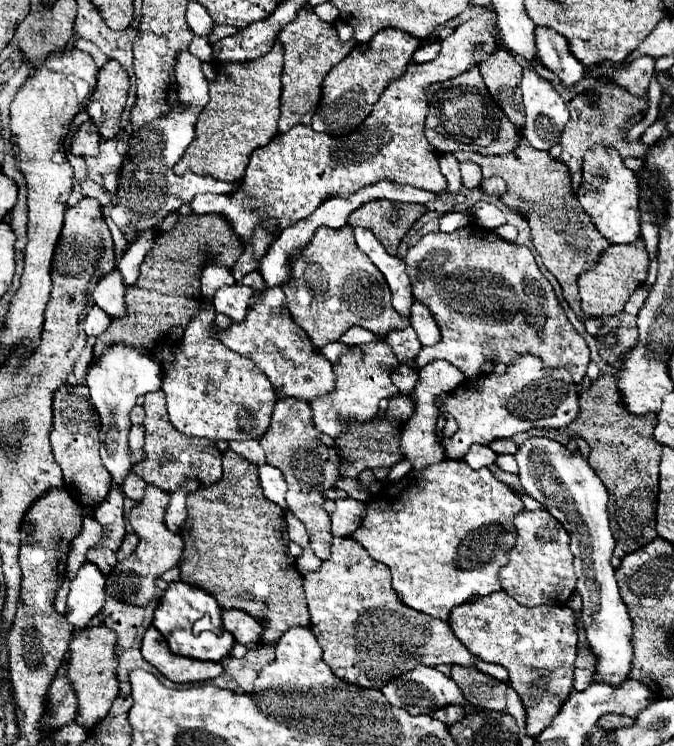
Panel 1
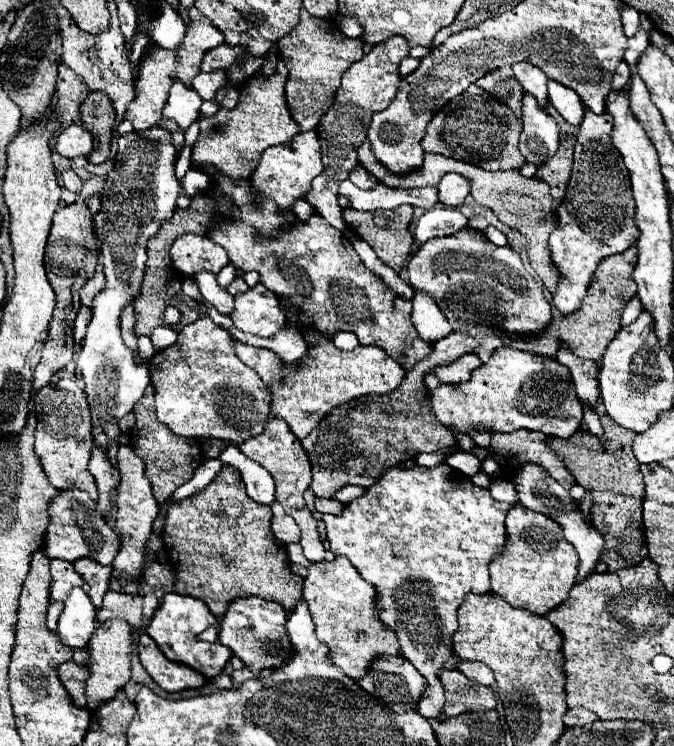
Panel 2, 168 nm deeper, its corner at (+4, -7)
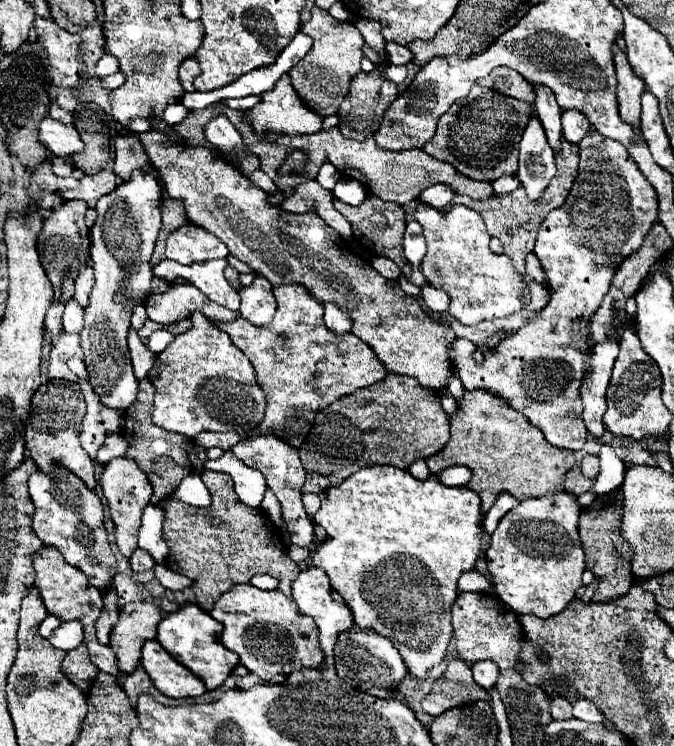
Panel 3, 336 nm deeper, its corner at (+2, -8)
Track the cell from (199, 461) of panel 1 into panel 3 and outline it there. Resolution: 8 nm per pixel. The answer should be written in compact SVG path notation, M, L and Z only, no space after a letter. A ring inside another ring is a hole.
M148 378L140 380L138 400L124 412L126 424L124 424L124 430L122 430L122 436L128 440L126 456L132 458L146 472L146 476L148 476L152 488L154 488L150 504L158 504L166 494L170 494L178 488L182 478L186 478L188 474L194 472L194 466L192 466L190 456L188 456L190 448L194 446L194 440L190 440L188 436L182 436L182 434L174 434L174 432L168 432L164 428L158 428L152 422L154 394L156 394L156 390L154 390L152 382Z

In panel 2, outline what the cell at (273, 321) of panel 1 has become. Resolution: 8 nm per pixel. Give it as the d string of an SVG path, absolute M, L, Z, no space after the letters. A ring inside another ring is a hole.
M260 283L250 287L246 293L236 295L232 319L238 329L258 337L272 337L286 323L278 297Z

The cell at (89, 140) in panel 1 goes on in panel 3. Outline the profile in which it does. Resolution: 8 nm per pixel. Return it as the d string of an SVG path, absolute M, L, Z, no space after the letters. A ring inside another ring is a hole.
M48 116L40 122L40 142L44 142L54 156L72 156L84 150L84 142L74 124L64 124Z

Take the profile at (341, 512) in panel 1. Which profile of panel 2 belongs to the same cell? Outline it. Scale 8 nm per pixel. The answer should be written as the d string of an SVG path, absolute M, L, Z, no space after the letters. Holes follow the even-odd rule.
M316 499L314 501L314 509L320 513L340 513L342 511L342 503L334 501L334 499Z

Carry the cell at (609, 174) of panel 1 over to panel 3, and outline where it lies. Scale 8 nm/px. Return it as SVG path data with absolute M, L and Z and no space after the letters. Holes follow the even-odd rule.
M590 128L590 132L582 138L578 148L580 148L578 154L580 166L572 190L560 208L548 212L546 220L538 230L538 238L534 246L534 252L548 276L550 302L532 324L520 328L514 336L504 338L498 346L490 348L484 364L476 364L472 360L476 346L470 340L458 338L456 346L452 346L452 354L456 354L456 376L462 380L464 390L468 392L488 390L492 396L498 396L500 400L508 402L508 406L520 412L530 424L538 426L552 446L568 448L568 450L580 450L586 442L586 432L588 432L580 416L582 402L578 396L582 376L586 372L586 356L590 352L586 344L588 318L602 304L602 298L606 296L612 274L616 270L614 266L620 266L620 262L626 256L630 256L634 250L640 248L642 240L646 238L646 234L650 232L650 228L658 218L656 192L640 172L636 162L630 158L624 144L612 138L604 138L598 130Z

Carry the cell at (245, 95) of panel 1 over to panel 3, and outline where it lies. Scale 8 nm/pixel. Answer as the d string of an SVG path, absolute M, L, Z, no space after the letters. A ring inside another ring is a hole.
M284 74L278 84L264 92L260 96L260 102L244 112L244 122L248 122L252 126L252 130L260 136L260 142L266 142L264 136L276 134L276 136L304 136L304 134L314 134L320 130L322 126L322 118L318 114L314 114L310 108L304 106L304 102L298 98L296 90L290 84L290 76Z

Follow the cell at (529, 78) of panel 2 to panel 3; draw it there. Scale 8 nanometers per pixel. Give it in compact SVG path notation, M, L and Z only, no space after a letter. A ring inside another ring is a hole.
M530 84L536 100L534 100L534 108L536 108L536 116L542 122L544 130L546 130L546 138L550 142L550 146L554 150L558 150L560 140L562 140L562 124L560 124L560 106L552 94L552 90L548 90L548 86L542 84Z

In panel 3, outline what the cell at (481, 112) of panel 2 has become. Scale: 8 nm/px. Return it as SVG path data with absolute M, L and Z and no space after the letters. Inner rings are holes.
M472 86L470 94L450 106L450 110L438 120L436 134L426 142L424 152L430 156L454 164L468 178L492 182L504 174L516 174L518 170L518 142L524 126L532 116L532 106L500 92L492 92L482 86Z

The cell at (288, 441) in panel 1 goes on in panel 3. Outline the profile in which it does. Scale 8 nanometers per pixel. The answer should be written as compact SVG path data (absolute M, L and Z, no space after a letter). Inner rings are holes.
M260 434L260 436L254 436L254 438L242 438L234 448L232 452L248 466L252 468L258 468L264 476L266 476L266 482L268 482L268 488L276 494L276 498L280 500L282 504L282 516L284 516L284 522L286 522L286 528L288 528L288 534L290 534L290 542L296 544L296 546L302 546L302 548L310 548L312 546L312 540L314 540L314 528L312 528L312 522L302 506L302 484L306 480L306 472L302 468L302 462L300 462L300 452L298 448L290 446L288 442L284 442L282 438L278 438L276 434Z

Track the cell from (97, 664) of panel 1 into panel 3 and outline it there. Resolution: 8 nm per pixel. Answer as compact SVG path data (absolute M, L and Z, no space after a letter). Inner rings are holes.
M132 602L120 608L118 622L110 634L110 648L116 652L118 670L132 674L140 662L140 648L156 636L156 626L162 620L158 606L150 602Z

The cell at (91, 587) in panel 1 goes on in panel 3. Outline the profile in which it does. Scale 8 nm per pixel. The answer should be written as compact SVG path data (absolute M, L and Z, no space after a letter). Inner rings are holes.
M78 620L62 622L62 626L58 626L48 640L52 642L52 646L70 652L70 650L74 650L78 644L84 642L84 626L82 626L82 622L78 622Z

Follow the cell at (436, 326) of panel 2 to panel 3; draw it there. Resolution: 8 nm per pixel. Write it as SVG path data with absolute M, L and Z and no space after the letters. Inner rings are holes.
M422 286L422 300L430 312L446 312L448 310L448 294L444 290L436 290L432 286Z

